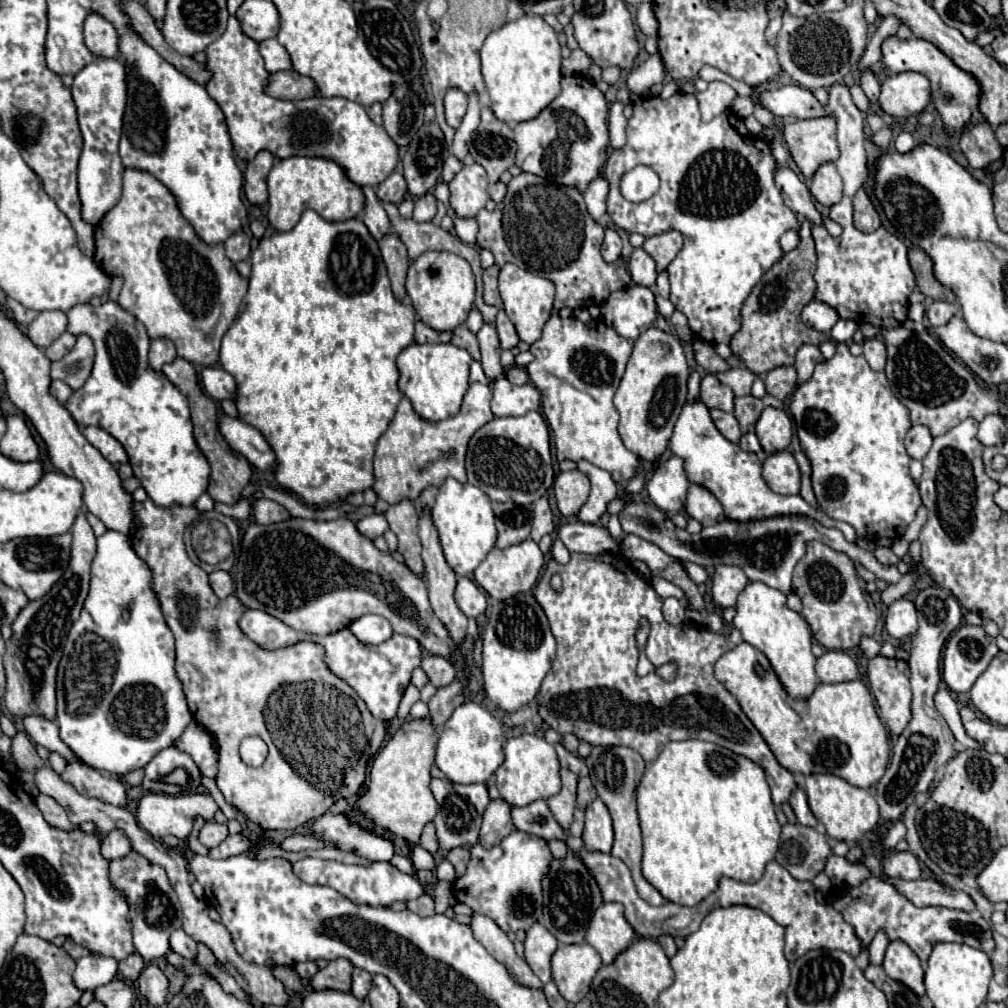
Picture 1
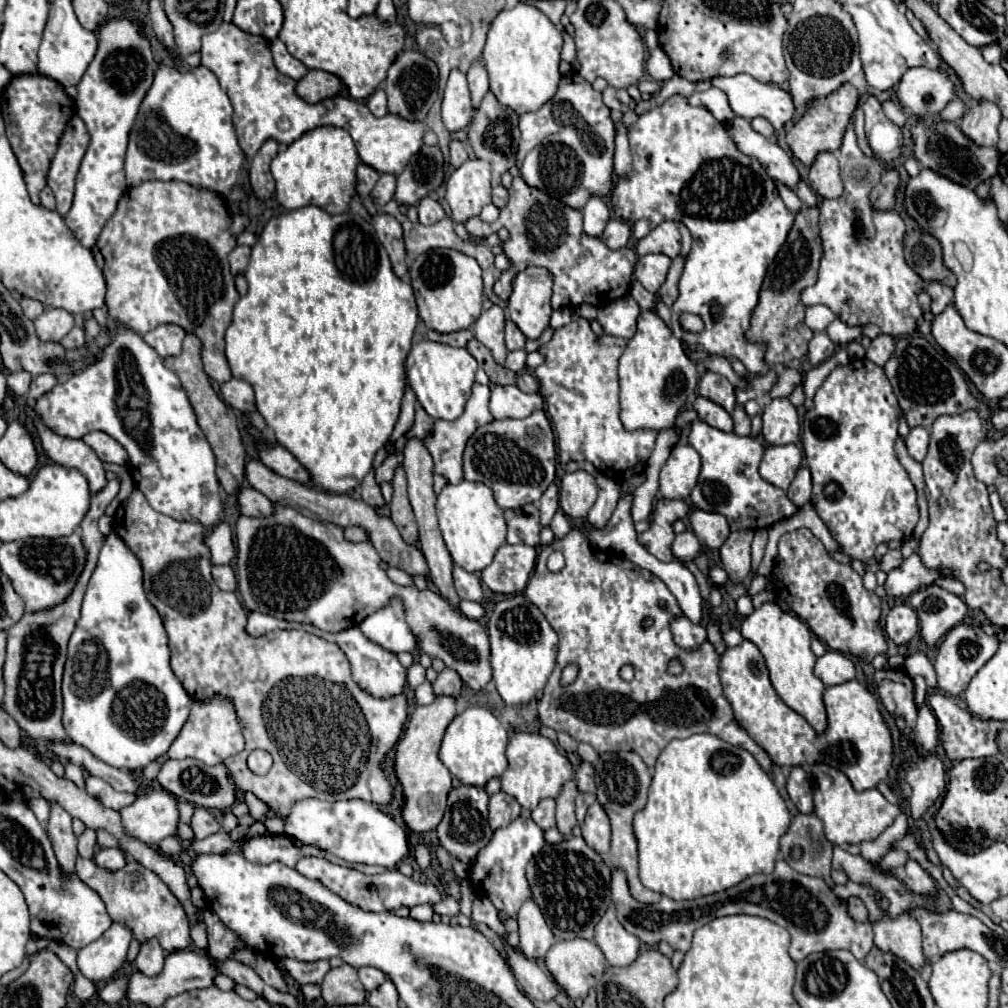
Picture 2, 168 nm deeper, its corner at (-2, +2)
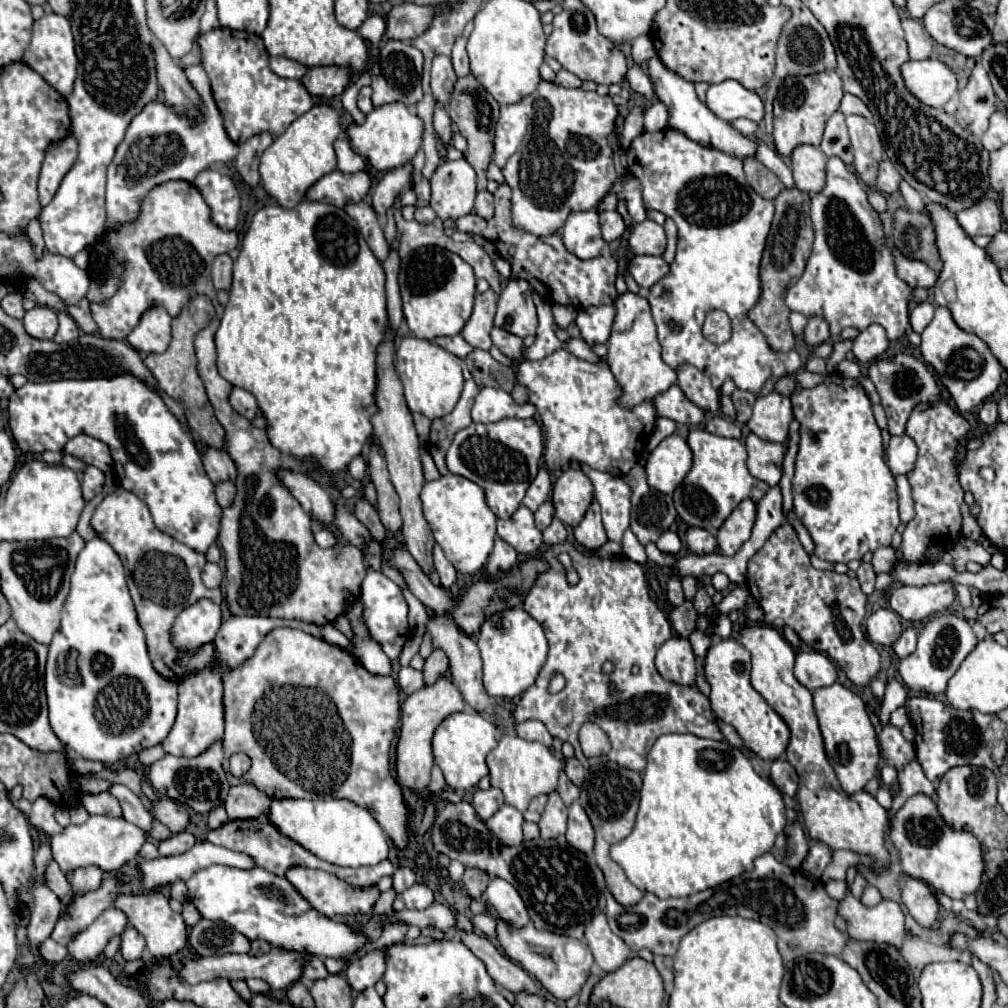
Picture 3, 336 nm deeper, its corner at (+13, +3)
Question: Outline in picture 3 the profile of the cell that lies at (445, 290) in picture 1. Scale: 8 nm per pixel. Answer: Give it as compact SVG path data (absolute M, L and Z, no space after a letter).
M436 246L418 248L410 256L402 258L398 280L404 318L416 338L434 340L438 336L456 336L462 332L474 308L476 276L472 266L466 264L458 254Z

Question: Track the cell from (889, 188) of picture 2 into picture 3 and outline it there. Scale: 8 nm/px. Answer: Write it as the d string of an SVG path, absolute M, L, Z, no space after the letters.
M890 160L880 162L880 174L878 174L878 182L876 182L878 184L878 190L882 194L894 194L894 192L898 192L900 182L902 182L902 178L896 172L894 164Z

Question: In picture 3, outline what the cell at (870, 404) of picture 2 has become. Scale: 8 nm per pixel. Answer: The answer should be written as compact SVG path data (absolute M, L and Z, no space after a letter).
M834 372L812 390L798 388L790 400L794 406L794 416L800 422L800 448L796 456L796 474L792 478L794 512L814 540L814 554L832 564L848 564L850 560L862 560L866 552L890 546L892 534L900 524L898 494L894 476L884 460L880 428L874 420L864 388L858 384L858 380Z

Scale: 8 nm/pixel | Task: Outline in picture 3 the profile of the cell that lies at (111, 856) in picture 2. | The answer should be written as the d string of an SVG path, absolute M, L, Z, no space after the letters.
M88 866L88 868L78 868L72 876L70 876L70 884L72 884L72 898L82 896L86 892L92 892L100 886L104 872L96 866Z

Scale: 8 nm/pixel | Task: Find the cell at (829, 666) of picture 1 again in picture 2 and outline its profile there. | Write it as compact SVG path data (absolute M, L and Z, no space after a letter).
M827 651L815 663L815 675L825 681L827 687L841 685L845 681L855 679L855 665L849 657L839 651Z

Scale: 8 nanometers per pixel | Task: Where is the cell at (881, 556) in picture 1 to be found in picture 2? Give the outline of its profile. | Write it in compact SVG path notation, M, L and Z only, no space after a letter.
M889 549L889 551L881 557L881 561L879 561L879 569L881 569L881 571L885 571L885 573L889 573L891 569L899 567L901 563L903 563L901 551L897 551L897 549Z

